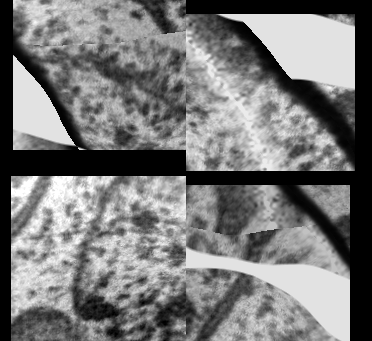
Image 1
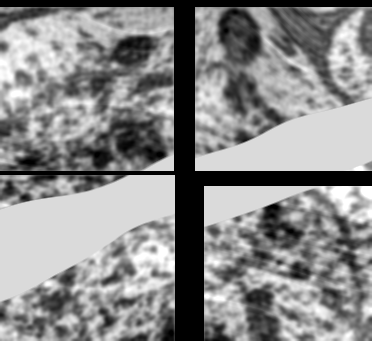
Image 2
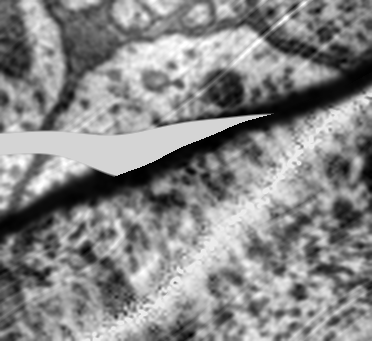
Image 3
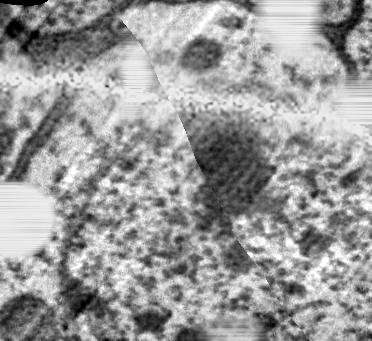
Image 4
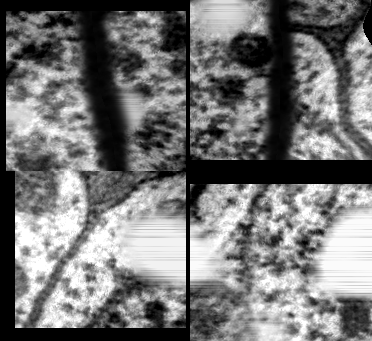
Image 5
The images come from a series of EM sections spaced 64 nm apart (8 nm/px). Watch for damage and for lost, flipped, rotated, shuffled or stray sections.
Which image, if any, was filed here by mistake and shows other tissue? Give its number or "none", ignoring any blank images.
none

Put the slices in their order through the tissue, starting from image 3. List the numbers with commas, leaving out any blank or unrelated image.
3, 5, 2, 1, 4

